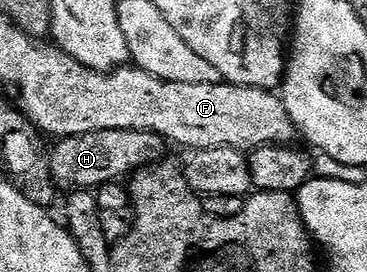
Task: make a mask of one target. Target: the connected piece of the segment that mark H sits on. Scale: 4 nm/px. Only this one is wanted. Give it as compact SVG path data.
M132 129L86 132L59 139L55 145L51 147L48 163L52 179L64 192L95 191L96 187L107 182L127 179L134 171L163 161L168 149L168 143L157 133Z

